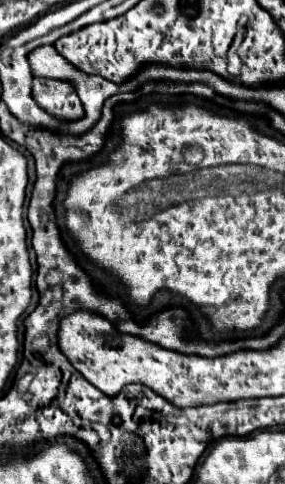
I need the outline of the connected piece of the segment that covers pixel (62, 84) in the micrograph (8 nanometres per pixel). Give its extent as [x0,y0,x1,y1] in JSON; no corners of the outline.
[32,77,83,121]

